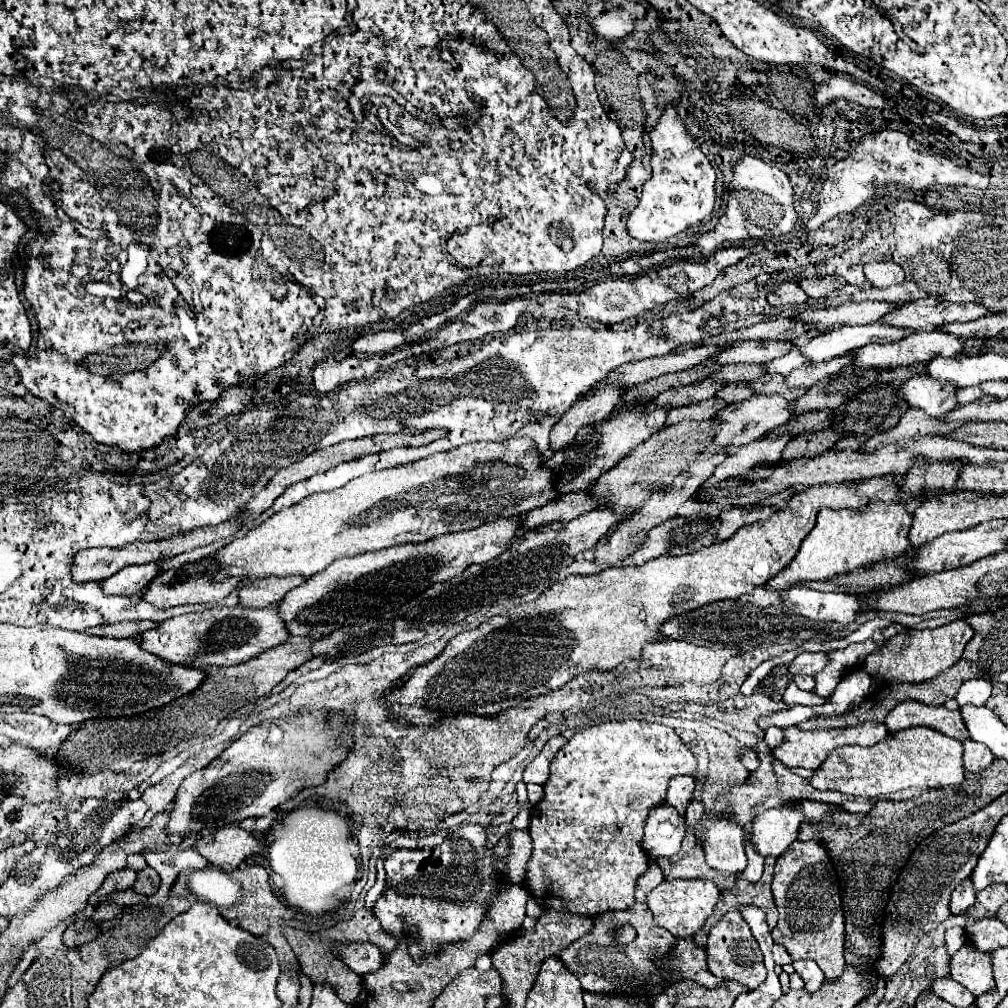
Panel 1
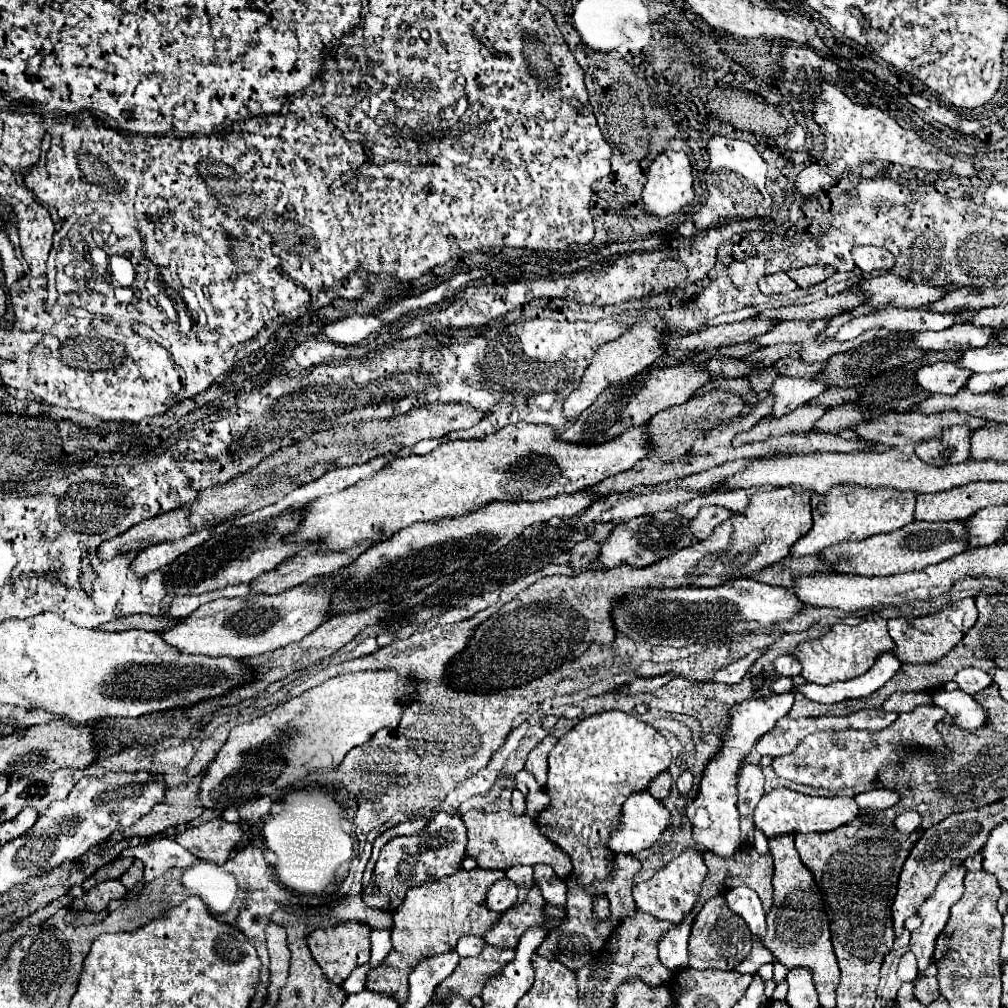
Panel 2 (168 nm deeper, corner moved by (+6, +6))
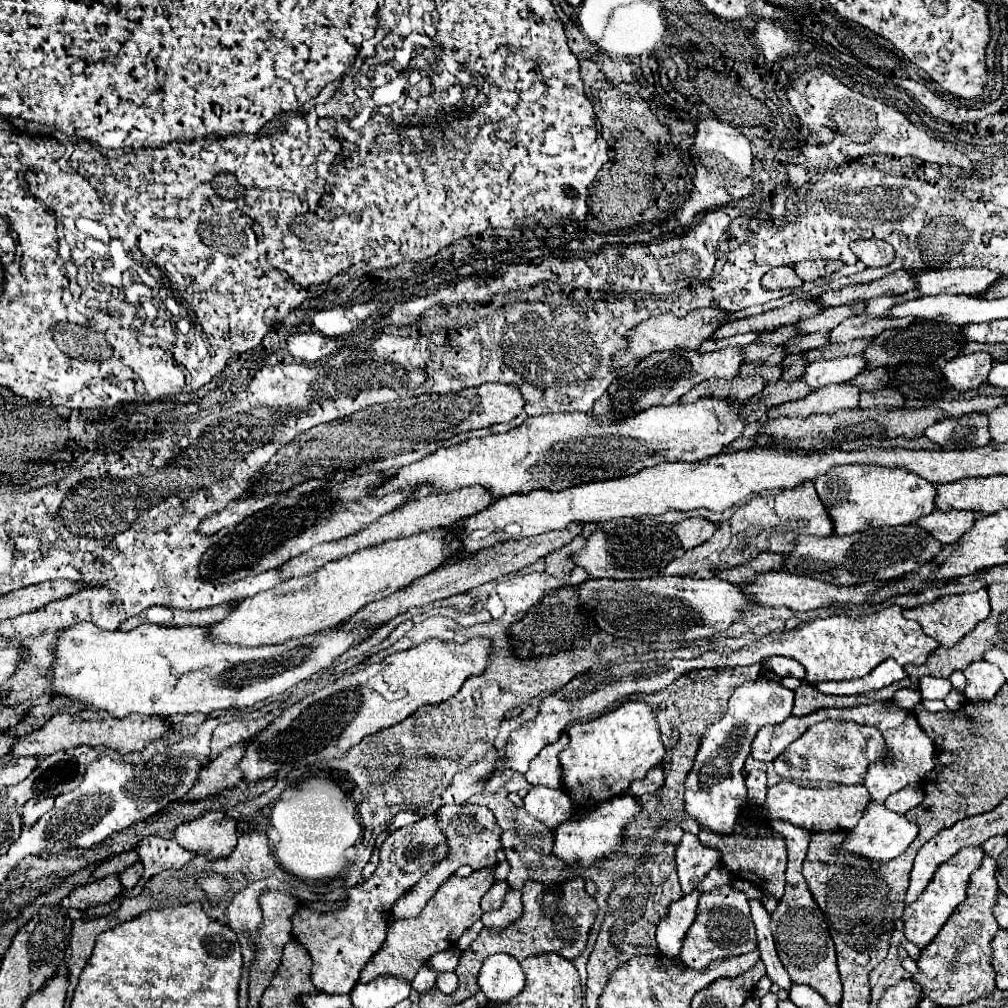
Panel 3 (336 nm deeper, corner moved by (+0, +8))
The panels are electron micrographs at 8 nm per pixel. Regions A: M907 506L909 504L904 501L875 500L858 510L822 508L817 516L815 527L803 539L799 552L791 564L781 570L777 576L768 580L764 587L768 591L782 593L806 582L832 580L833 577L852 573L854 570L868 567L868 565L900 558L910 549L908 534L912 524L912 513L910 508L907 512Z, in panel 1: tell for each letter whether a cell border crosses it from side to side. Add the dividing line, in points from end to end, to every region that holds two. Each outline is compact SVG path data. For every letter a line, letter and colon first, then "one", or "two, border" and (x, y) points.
A: one

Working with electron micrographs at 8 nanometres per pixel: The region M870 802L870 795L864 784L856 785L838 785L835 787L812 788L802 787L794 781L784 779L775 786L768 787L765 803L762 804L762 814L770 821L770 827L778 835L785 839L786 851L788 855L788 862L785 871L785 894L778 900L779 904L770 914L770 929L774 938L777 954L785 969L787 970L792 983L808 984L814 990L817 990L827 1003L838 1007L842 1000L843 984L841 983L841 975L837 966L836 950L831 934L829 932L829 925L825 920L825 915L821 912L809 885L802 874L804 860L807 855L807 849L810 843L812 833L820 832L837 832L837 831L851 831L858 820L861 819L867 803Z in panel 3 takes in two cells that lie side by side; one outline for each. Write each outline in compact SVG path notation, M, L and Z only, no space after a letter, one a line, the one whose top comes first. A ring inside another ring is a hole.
M784 779L775 786L768 787L766 800L761 809L762 814L769 821L783 820L812 833L837 832L851 831L861 819L869 802L870 795L864 784L838 785L833 788L804 788L794 781Z
M783 820L770 821L770 827L785 839L788 862L785 871L785 894L778 900L779 904L770 914L770 929L774 938L777 954L792 983L808 984L817 990L827 1003L838 1007L842 1000L843 984L837 966L836 950L829 925L821 912L809 885L802 874L804 860L812 832L798 828Z

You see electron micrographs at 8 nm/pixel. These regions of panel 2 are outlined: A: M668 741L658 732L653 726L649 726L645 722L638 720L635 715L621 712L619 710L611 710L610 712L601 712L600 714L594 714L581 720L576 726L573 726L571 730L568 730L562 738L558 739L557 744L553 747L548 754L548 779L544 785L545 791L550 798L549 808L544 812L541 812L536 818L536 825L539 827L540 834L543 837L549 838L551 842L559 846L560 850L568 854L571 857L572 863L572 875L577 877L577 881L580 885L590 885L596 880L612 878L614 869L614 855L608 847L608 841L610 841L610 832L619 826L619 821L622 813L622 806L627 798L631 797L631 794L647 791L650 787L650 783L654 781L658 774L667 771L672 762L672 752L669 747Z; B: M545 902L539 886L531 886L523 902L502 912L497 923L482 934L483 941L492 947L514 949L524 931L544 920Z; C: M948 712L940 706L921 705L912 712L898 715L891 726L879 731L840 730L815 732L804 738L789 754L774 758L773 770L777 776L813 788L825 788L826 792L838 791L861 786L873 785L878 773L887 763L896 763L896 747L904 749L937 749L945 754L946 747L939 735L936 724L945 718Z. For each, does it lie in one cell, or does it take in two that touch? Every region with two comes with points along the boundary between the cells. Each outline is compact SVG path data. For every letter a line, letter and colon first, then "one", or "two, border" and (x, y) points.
A: one
B: one
C: one

